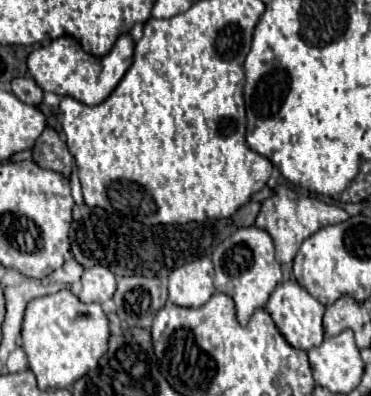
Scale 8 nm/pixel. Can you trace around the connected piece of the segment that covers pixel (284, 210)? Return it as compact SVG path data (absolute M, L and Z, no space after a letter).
M276 186L272 190L272 196L262 202L260 214L256 218L256 226L266 230L274 238L275 258L280 264L284 264L284 262L290 262L296 256L302 242L308 236L312 236L316 230L320 230L322 226L328 226L328 224L344 222L348 218L350 216L336 204L328 204L320 198L312 200L312 198L302 196L300 192L296 192L288 186Z

